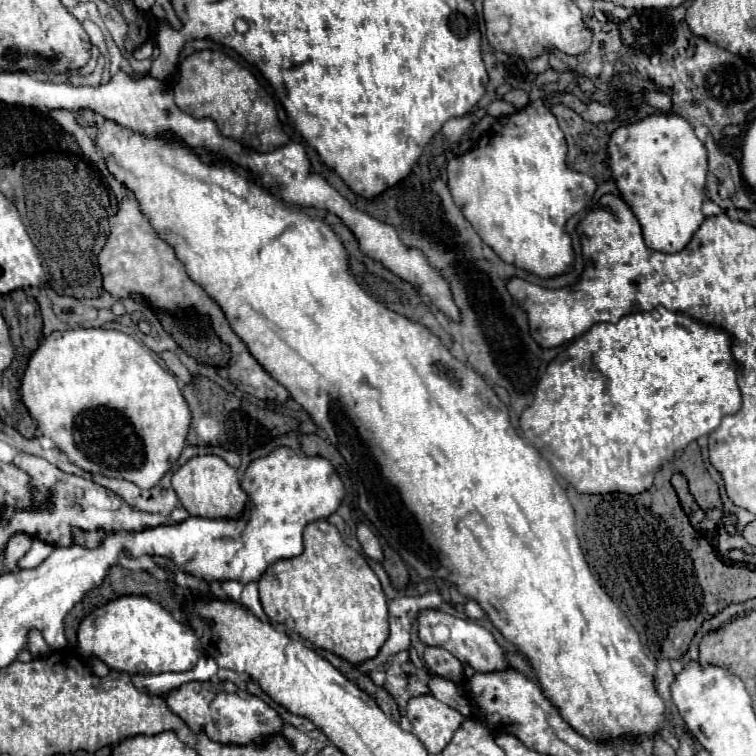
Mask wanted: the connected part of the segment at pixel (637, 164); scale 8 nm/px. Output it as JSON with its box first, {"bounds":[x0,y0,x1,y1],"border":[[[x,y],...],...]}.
{"bounds":[608,114,708,252],"border":[[[652,114],[644,120],[624,124],[612,134],[608,142],[608,160],[622,198],[628,202],[628,206],[632,206],[632,212],[642,226],[642,234],[648,242],[648,248],[656,252],[680,252],[704,222],[706,216],[702,212],[702,204],[708,200],[708,152],[704,142],[696,138],[690,122],[678,114]]]}

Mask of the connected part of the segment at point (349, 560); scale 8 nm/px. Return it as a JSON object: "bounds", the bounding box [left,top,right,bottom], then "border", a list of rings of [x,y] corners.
{"bounds":[258,520,388,664],"border":[[[326,520],[304,530],[304,552],[298,558],[278,560],[258,580],[260,602],[268,618],[286,624],[292,632],[352,664],[378,654],[388,638],[388,600],[380,580],[362,554],[352,550]]]}

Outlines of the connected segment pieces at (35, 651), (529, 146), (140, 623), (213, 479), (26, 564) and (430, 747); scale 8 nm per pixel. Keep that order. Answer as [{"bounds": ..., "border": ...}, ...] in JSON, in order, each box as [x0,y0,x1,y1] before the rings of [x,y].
[{"bounds":[28,630,50,658],"border":[[[32,630],[32,634],[30,634],[28,652],[30,652],[34,658],[44,658],[44,656],[50,652],[48,646],[46,646],[46,642],[44,642],[44,638],[42,638],[42,634],[36,632],[36,630]]]},{"bounds":[446,94,626,278],"border":[[[554,94],[552,98],[548,96],[530,102],[512,116],[498,118],[498,122],[480,138],[474,150],[446,164],[448,188],[452,196],[456,194],[456,204],[460,210],[464,210],[464,218],[472,222],[482,242],[488,244],[506,264],[536,274],[538,278],[556,278],[574,268],[572,238],[566,234],[564,226],[568,219],[589,206],[592,192],[596,190],[596,182],[590,176],[574,172],[566,166],[566,138],[550,112],[550,106],[558,102],[564,102],[576,110],[600,110],[600,122],[608,122],[610,114],[626,114],[626,110],[618,106],[602,106],[600,102],[584,104],[572,94]]]},{"bounds":[78,596,202,676],"border":[[[120,596],[92,610],[78,626],[78,648],[84,658],[98,658],[108,668],[130,676],[186,672],[202,656],[192,628],[176,622],[168,610],[146,596]]]},{"bounds":[172,454,246,518],"border":[[[214,454],[194,456],[184,466],[180,466],[172,476],[172,488],[176,490],[182,506],[190,512],[190,516],[238,518],[246,502],[246,492],[240,488],[236,470],[228,466],[226,460]]]},{"bounds":[18,540,52,568],"border":[[[34,540],[32,548],[18,560],[18,568],[36,568],[50,556],[50,552],[52,552],[52,546],[48,546],[46,542]]]},{"bounds":[406,694,466,754],"border":[[[432,694],[412,698],[406,706],[406,716],[414,728],[414,736],[430,754],[440,754],[466,720],[458,710],[436,700]]]}]

